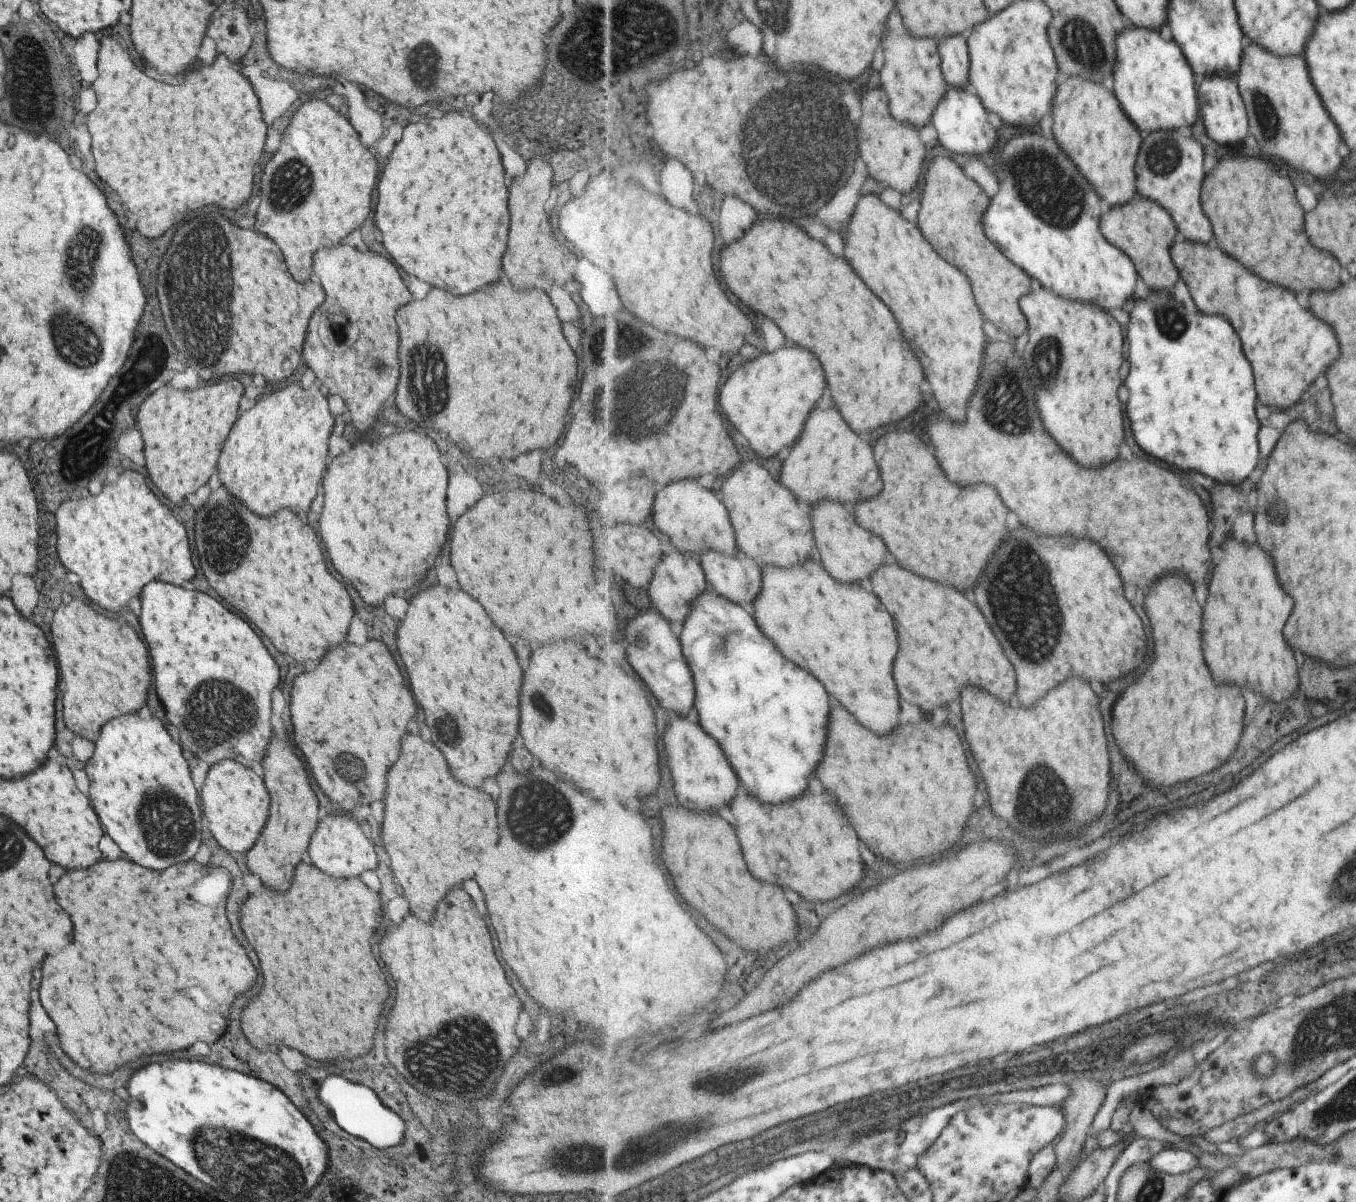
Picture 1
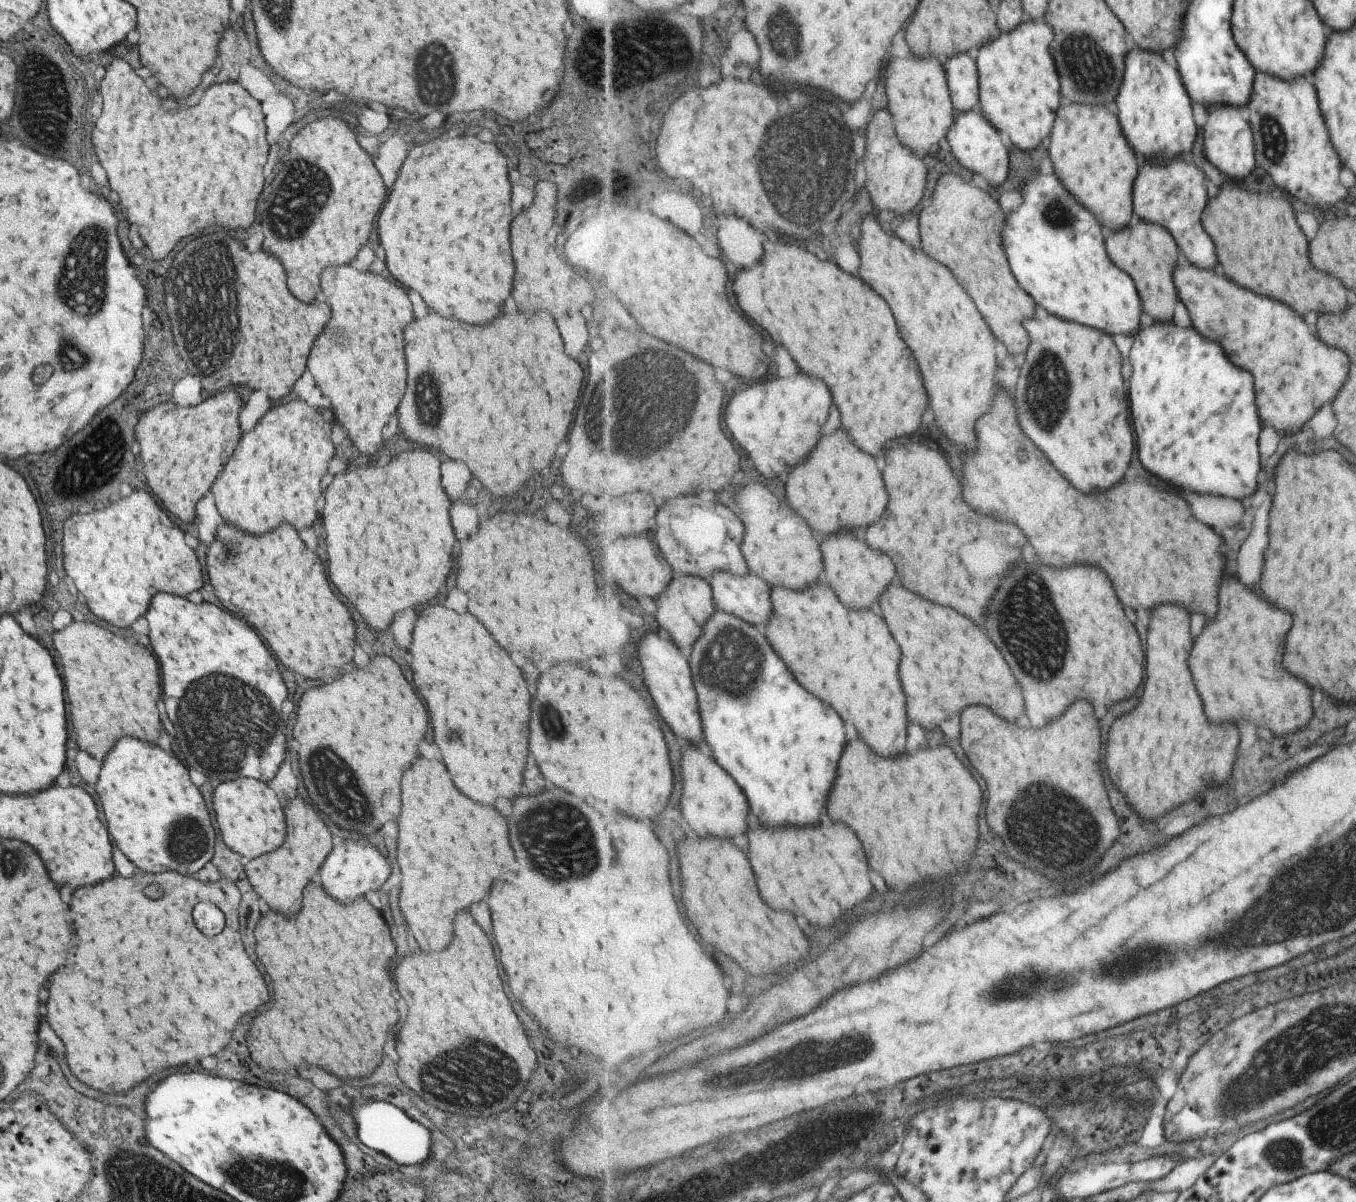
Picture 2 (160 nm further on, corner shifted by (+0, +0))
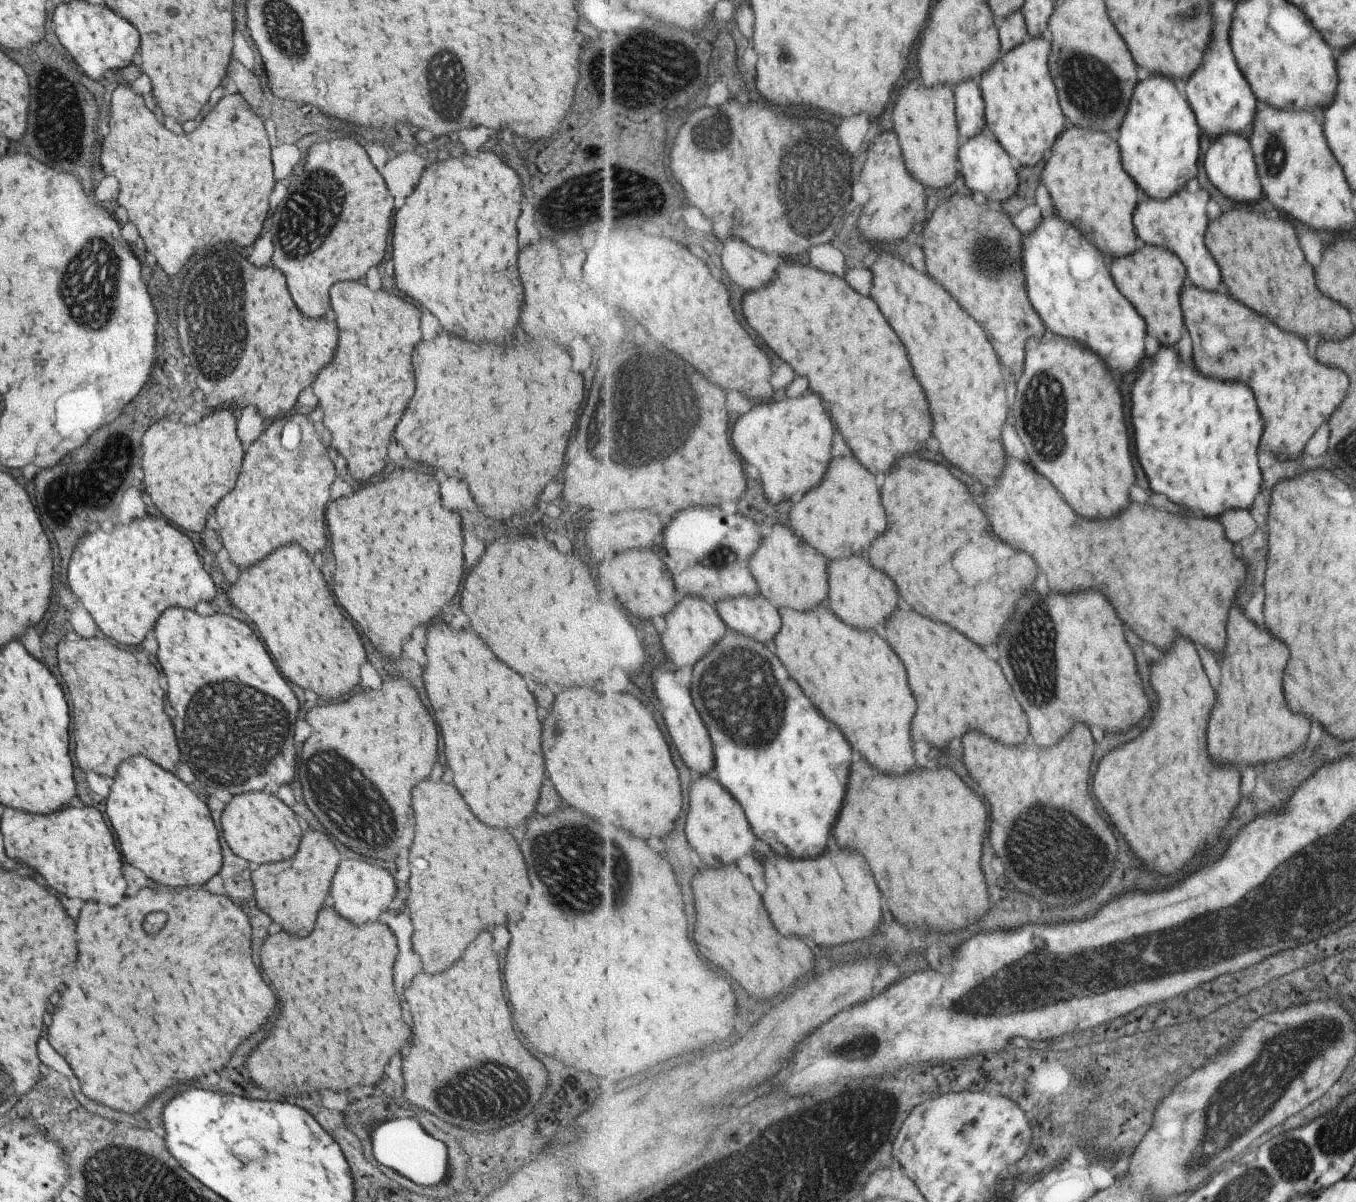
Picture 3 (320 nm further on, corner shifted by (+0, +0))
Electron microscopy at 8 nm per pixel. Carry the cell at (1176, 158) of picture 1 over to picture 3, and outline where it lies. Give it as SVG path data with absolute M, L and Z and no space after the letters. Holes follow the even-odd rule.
M1183 186L1183 190L1169 200L1155 200L1146 194L1135 210L1134 224L1138 237L1145 244L1161 246L1161 248L1175 252L1186 265L1191 280L1199 288L1207 288L1207 290L1215 292L1215 290L1219 290L1223 280L1221 280L1221 270L1219 270L1217 262L1213 260L1213 256L1209 254L1209 250L1205 246L1205 234L1207 234L1207 228L1210 228L1207 202L1209 202L1209 192L1205 192L1205 190L1191 192L1191 190L1187 190L1187 186Z

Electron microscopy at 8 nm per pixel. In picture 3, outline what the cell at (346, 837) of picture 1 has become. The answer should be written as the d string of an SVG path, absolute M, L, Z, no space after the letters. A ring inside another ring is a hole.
M343 859L337 865L337 872L331 880L331 888L329 888L329 896L333 902L333 910L349 920L351 924L365 924L365 922L375 922L379 918L379 914L383 914L389 906L389 902L395 896L395 886L393 886L393 878L389 876L389 872L371 866L363 860Z

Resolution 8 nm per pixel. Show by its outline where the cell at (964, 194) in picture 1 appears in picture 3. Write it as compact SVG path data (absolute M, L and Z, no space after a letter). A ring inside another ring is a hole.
M955 195L933 211L923 236L929 274L939 280L955 300L987 328L987 332L991 332L1002 366L1008 368L1013 378L1021 376L1027 340L1042 338L1047 332L1025 286L1024 235L1003 211L977 204L971 196Z

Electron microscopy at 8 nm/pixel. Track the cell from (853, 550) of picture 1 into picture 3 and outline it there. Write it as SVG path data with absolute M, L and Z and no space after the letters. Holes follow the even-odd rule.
M861 557L837 559L829 563L831 610L847 624L859 630L875 630L883 624L899 606L897 586L887 574L875 570L869 562Z

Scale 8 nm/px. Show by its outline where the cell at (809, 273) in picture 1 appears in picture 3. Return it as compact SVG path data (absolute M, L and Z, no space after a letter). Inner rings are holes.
M783 264L781 270L779 270L777 280L771 286L767 286L767 290L751 292L751 294L745 296L743 310L745 310L745 316L747 316L749 326L755 328L755 332L765 340L765 344L769 348L773 348L785 362L789 362L799 376L807 376L811 380L811 390L823 396L823 402L829 406L831 418L835 420L839 432L845 436L845 440L851 446L851 450L855 452L855 456L867 468L871 468L871 472L875 472L875 474L889 472L895 466L895 462L899 460L899 456L903 456L903 454L915 454L915 452L919 452L919 450L923 450L927 446L927 438L931 438L931 434L933 434L933 416L931 416L931 410L929 410L929 400L925 396L923 386L915 378L915 372L913 372L913 366L909 362L909 356L907 356L907 350L905 350L903 342L893 332L893 328L889 326L889 322L881 314L879 306L875 304L875 300L871 300L871 298L859 294L857 290L853 290L843 278L835 278L831 274L825 274L821 270L815 270L815 268L803 266L803 264Z

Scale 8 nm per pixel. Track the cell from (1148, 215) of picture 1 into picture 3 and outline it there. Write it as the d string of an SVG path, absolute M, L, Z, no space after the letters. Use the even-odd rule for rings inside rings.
M1146 244L1135 256L1115 258L1111 272L1115 272L1115 284L1145 318L1148 334L1155 336L1162 346L1175 347L1183 338L1182 293L1188 276L1183 260L1167 248Z

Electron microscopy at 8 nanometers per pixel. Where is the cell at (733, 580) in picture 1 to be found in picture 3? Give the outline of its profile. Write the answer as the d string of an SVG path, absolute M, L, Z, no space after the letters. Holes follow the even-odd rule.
M757 595L754 599L752 597L741 597L739 599L724 600L715 606L726 621L726 626L738 633L744 634L746 637L752 638L757 642L771 642L779 632L781 632L781 612L778 608L773 606L773 603L764 595Z

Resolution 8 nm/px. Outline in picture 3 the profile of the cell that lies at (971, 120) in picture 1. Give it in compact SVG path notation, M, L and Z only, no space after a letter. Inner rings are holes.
M986 128L974 139L962 140L959 154L961 174L971 192L981 192L986 198L999 203L1016 194L1019 186L1019 176L1015 172L1017 164L990 130Z

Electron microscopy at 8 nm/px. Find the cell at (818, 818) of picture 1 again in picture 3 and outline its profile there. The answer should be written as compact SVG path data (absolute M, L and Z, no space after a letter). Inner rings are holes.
M843 850L839 856L831 852L819 860L791 860L777 856L775 862L765 864L765 870L769 888L763 898L771 922L783 936L811 938L819 946L837 950L844 944L871 938L879 932L877 928L883 924L883 898L873 872L861 854ZM829 886L831 890L827 890ZM829 892L831 896L827 896Z

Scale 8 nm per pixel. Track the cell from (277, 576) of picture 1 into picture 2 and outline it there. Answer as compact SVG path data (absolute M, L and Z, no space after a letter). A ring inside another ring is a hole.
M222 522L207 548L206 569L215 598L225 610L239 616L255 632L259 632L259 638L289 672L297 672L307 680L335 680L341 674L343 664L349 662L353 654L355 628L351 616L347 614L343 602L339 602L333 594L321 562L317 556L307 552L291 526L283 523L265 535L247 536Z

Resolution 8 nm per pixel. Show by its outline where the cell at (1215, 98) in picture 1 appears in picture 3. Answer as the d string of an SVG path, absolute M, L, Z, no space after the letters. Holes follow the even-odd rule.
M1223 134L1210 140L1205 154L1204 167L1209 181L1235 202L1259 202L1263 198L1263 186L1257 174L1256 157L1250 138L1243 134Z

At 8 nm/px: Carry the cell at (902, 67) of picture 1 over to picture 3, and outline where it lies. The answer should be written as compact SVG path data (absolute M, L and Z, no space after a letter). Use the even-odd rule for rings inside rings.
M921 82L904 83L899 92L893 109L893 132L897 133L899 142L902 144L902 151L906 157L906 165L910 173L918 179L921 184L928 188L947 188L957 180L957 174L961 173L961 161L959 151L962 139L958 125L956 93L951 85L939 85L935 88L927 88Z

